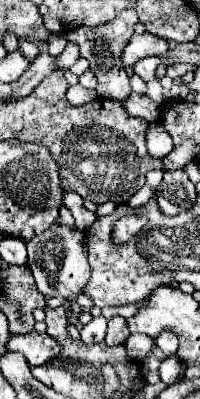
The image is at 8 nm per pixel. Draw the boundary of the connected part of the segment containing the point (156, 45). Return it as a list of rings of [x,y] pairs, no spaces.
[[[142,33],[130,39],[130,43],[126,45],[124,53],[122,53],[122,63],[124,67],[134,65],[138,59],[148,57],[148,55],[162,55],[168,51],[168,41],[162,41],[160,37],[154,37],[152,33]]]

